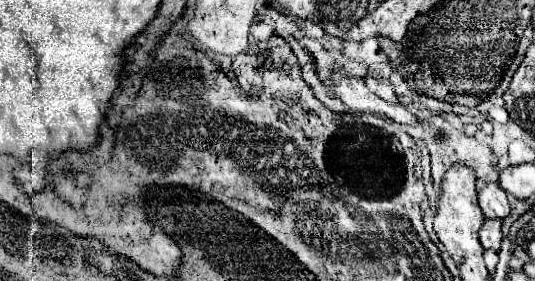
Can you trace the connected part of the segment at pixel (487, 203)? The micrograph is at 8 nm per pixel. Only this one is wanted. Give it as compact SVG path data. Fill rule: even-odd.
M491 183L479 191L479 207L487 219L505 219L509 215L507 195L497 183Z

